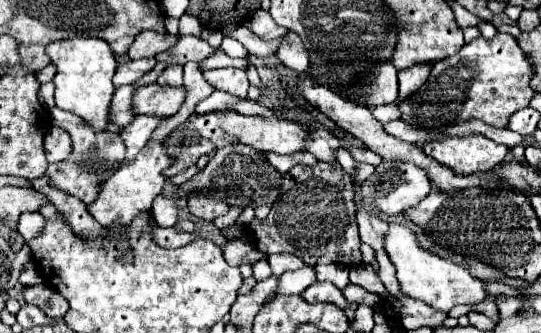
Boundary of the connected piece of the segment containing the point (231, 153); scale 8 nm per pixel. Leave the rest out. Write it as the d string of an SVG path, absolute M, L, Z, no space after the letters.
M231 145L217 149L203 171L199 171L193 179L177 187L175 197L181 199L189 197L191 193L203 193L207 197L225 201L229 207L237 205L241 209L245 207L255 209L259 205L275 203L275 199L279 197L279 189L281 189L281 173L265 159L261 151L249 145Z

